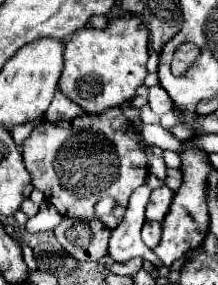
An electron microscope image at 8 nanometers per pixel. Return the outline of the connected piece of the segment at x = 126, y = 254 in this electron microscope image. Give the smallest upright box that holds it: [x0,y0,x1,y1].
[109,185,161,267]

